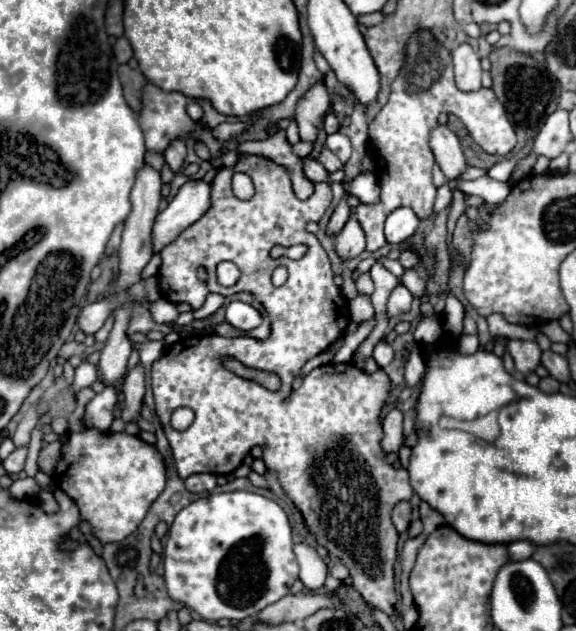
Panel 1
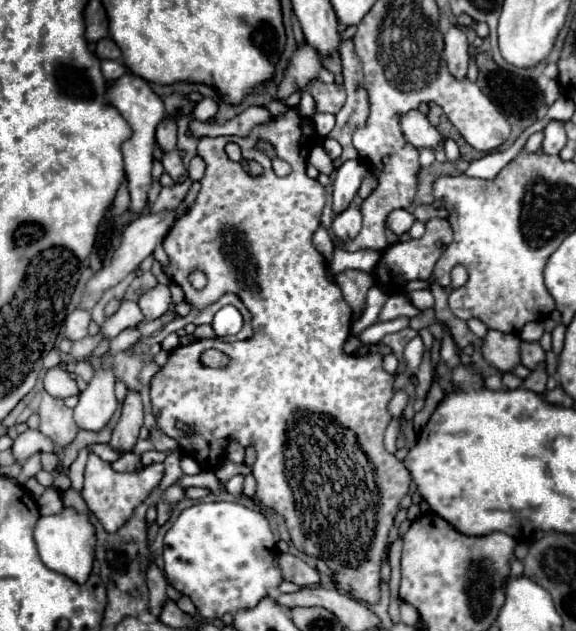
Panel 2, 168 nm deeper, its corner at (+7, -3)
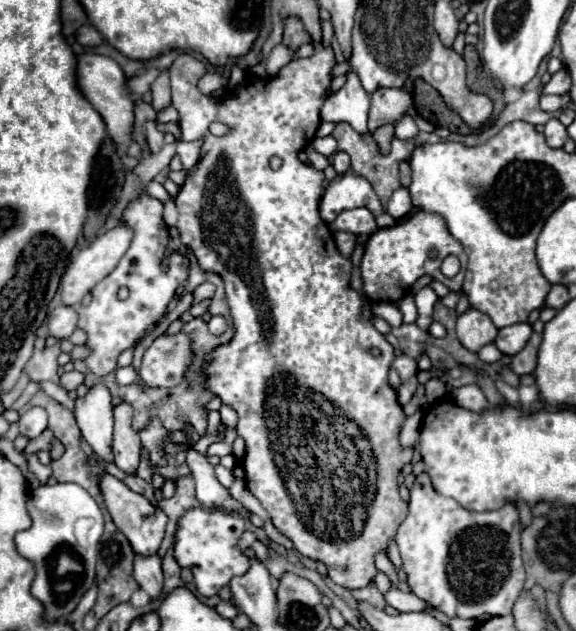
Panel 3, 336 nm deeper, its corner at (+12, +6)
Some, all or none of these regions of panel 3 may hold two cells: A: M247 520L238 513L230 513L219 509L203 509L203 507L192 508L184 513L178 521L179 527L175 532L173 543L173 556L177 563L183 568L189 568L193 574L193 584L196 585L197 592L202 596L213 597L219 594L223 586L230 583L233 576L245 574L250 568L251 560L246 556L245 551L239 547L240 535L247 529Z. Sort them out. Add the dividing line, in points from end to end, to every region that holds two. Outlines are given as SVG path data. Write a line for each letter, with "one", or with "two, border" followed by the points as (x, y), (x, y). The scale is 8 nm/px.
A: one

